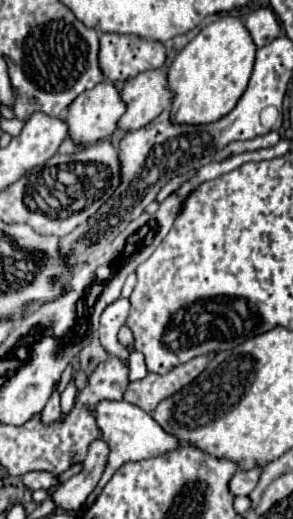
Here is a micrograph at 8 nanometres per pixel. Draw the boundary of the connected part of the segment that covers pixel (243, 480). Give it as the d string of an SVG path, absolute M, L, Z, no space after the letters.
M256 465L254 469L248 469L248 471L238 471L230 481L232 495L250 495L258 483L260 473L262 473L260 465Z

